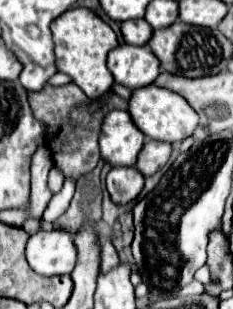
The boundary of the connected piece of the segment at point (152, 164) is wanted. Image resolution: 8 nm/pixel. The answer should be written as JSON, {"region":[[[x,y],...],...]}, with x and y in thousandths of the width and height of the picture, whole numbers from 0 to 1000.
{"region":[[[627,456],[601,502],[592,502],[592,521],[584,521],[584,547],[618,566],[618,573],[644,573],[661,566],[695,534],[712,534],[712,521],[730,515],[730,495],[738,495],[738,469],[730,463],[695,463],[695,456]]]}

